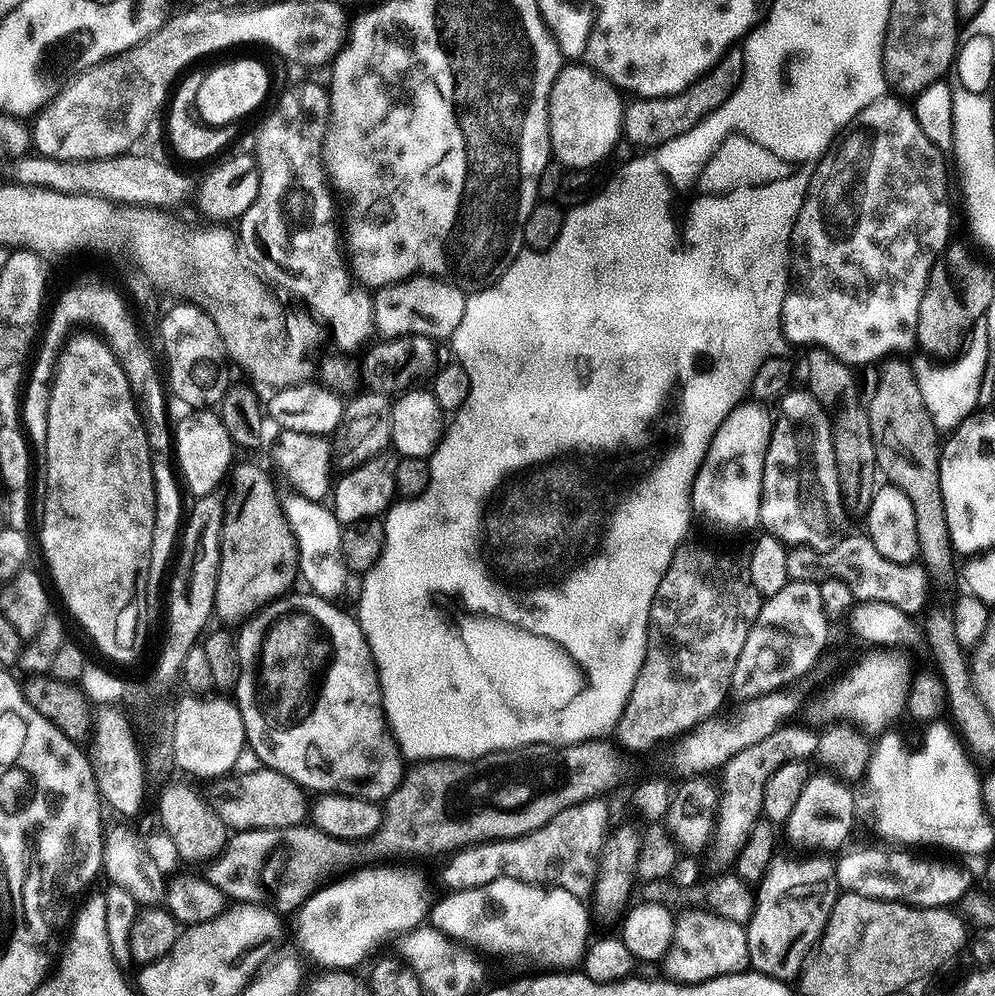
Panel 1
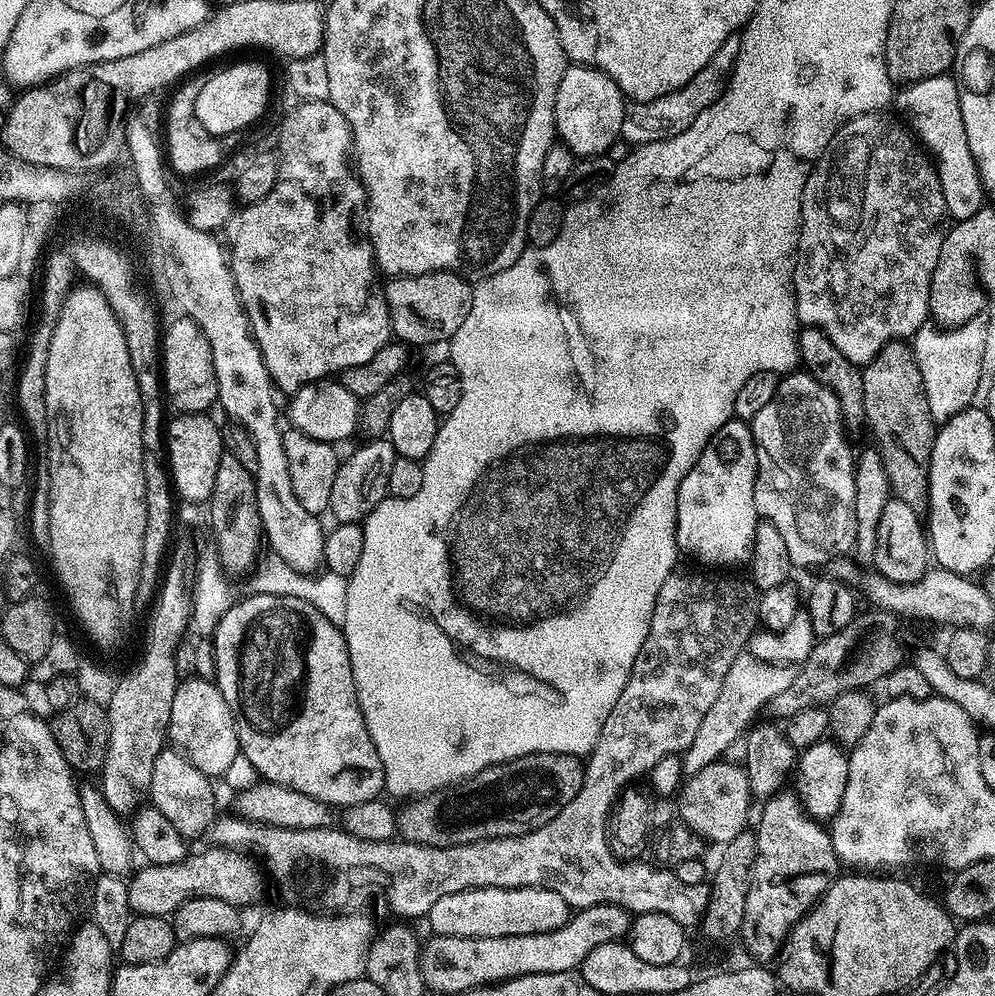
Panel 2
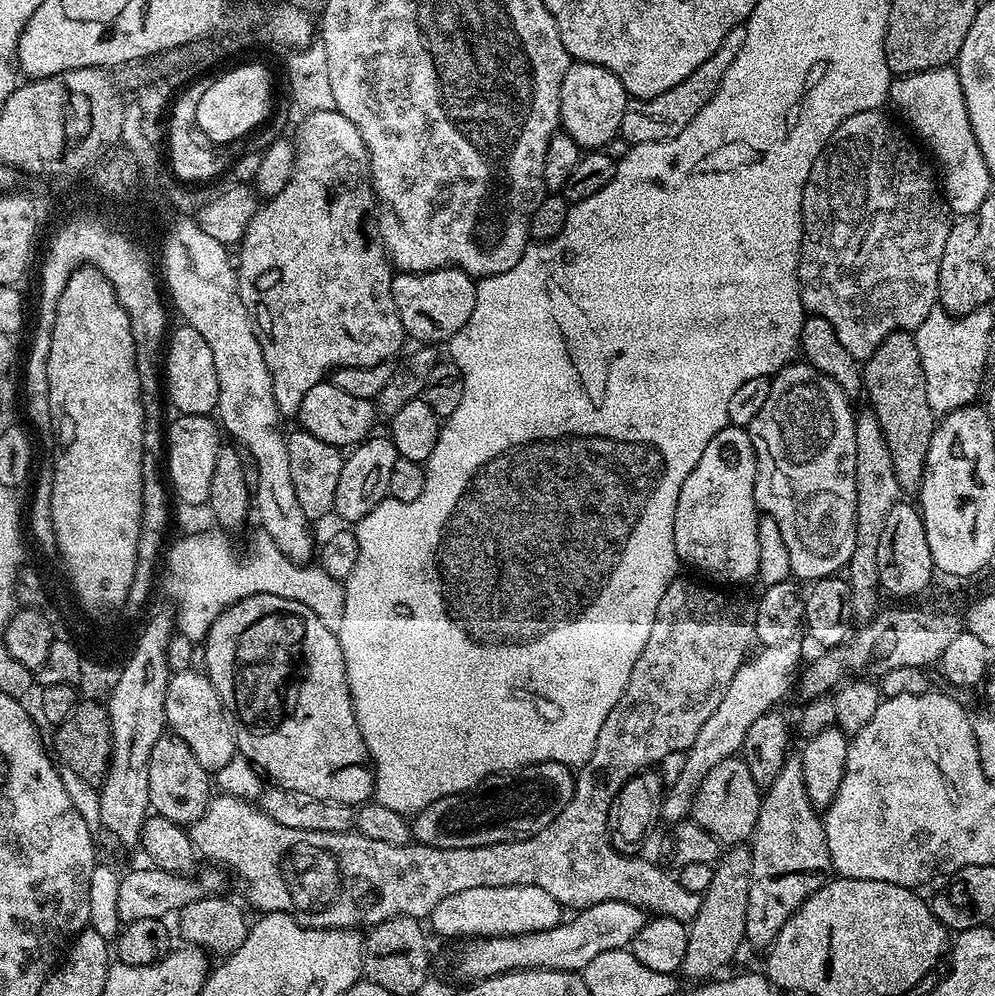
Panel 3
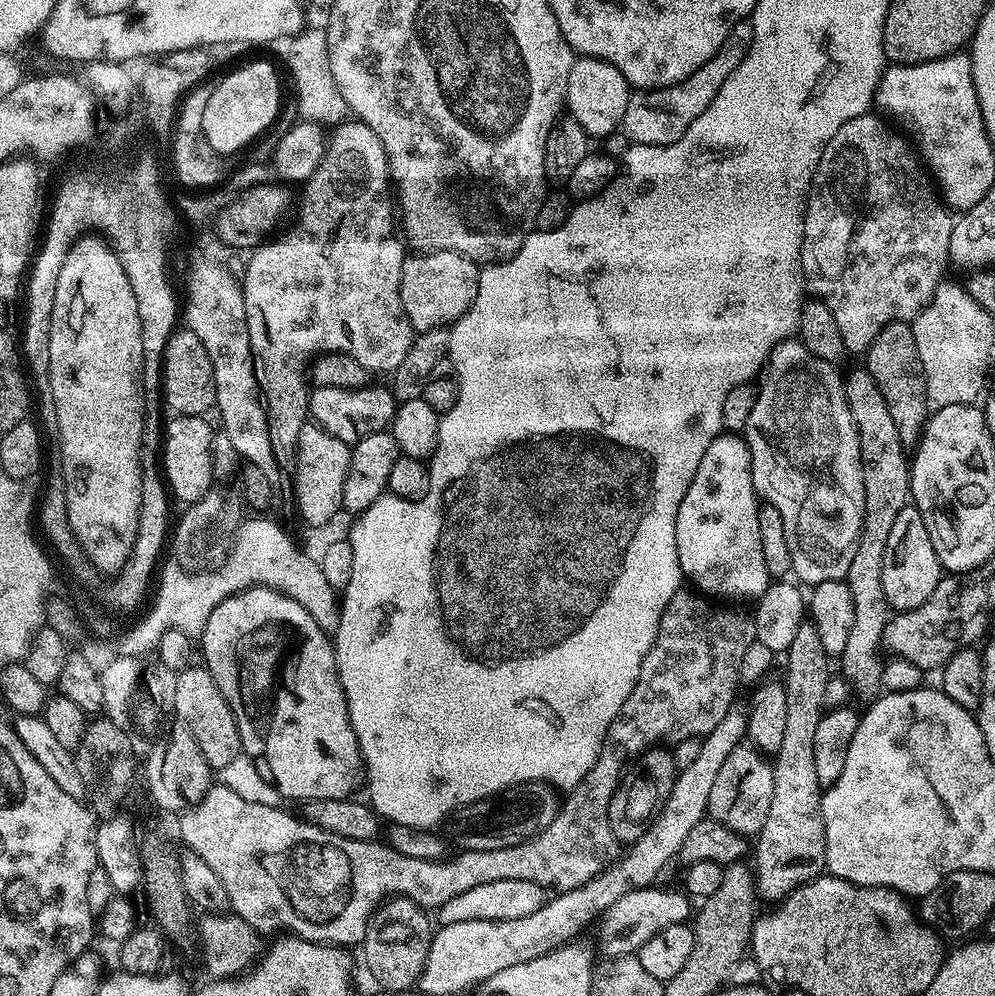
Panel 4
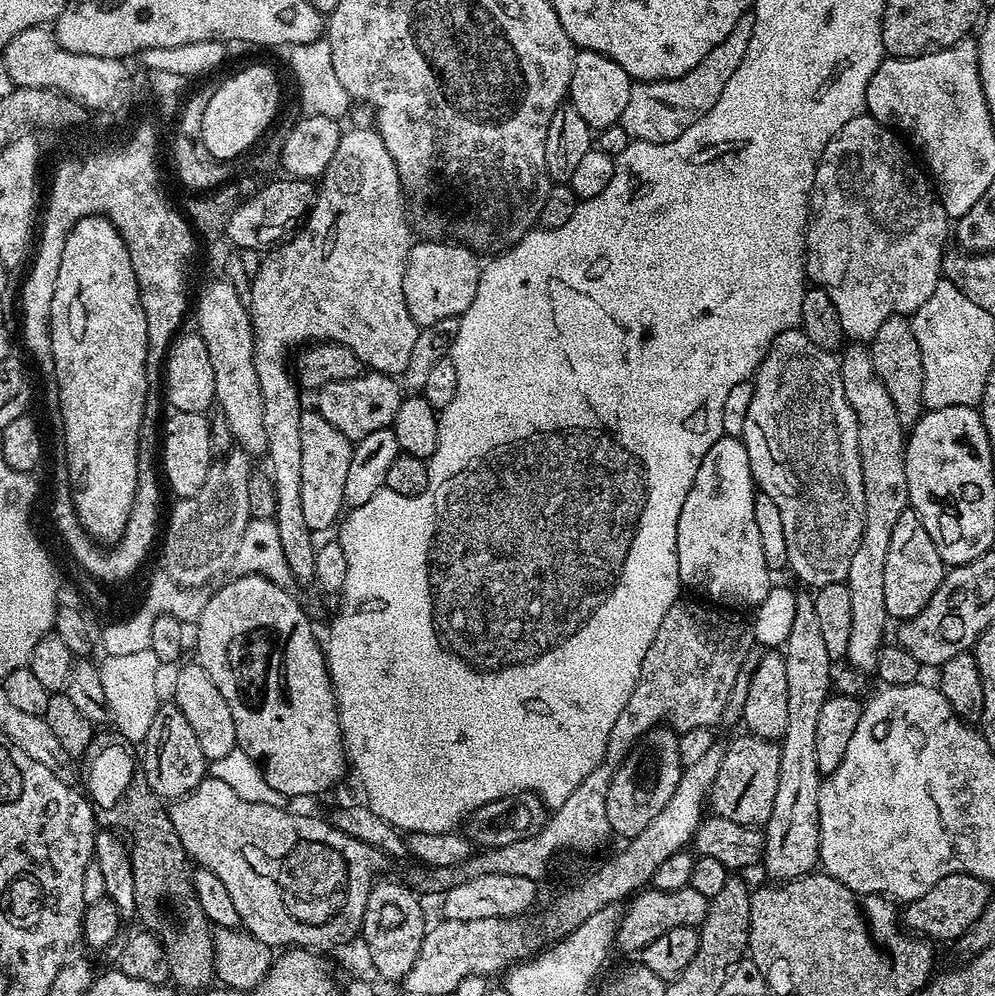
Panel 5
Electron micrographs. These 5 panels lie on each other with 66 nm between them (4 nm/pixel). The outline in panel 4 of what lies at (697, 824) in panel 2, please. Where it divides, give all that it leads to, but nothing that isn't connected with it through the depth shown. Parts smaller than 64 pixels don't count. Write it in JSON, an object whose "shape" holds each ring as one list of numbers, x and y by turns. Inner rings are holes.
{"shape":[[751,746,736,747,722,764,708,798,707,815,745,838,759,834,766,814,770,814,770,798,774,794,773,765,764,760,767,759]]}

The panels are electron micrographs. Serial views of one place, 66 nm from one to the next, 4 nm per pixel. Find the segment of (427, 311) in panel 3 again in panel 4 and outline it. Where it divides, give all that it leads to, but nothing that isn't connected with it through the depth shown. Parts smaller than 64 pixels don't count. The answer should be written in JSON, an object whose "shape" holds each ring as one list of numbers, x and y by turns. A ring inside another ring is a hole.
{"shape":[[428,252,405,255,402,262,400,293,402,310,410,322,413,333,429,332,435,328,448,328,461,320,470,310,478,294,480,268,475,260,457,252]]}

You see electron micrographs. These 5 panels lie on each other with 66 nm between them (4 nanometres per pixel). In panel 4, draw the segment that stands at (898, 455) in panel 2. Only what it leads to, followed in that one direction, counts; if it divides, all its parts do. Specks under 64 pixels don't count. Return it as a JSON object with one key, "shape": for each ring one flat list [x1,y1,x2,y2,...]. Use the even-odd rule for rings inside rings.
{"shape":[[906,320,890,322,874,338,866,353,866,367,874,378,882,398,886,400,886,410,890,410,890,418,894,418,894,427,898,430,898,438,905,449,915,449,928,423,930,405,926,378,922,370,922,362,918,358,918,346,914,342,914,330]]}

